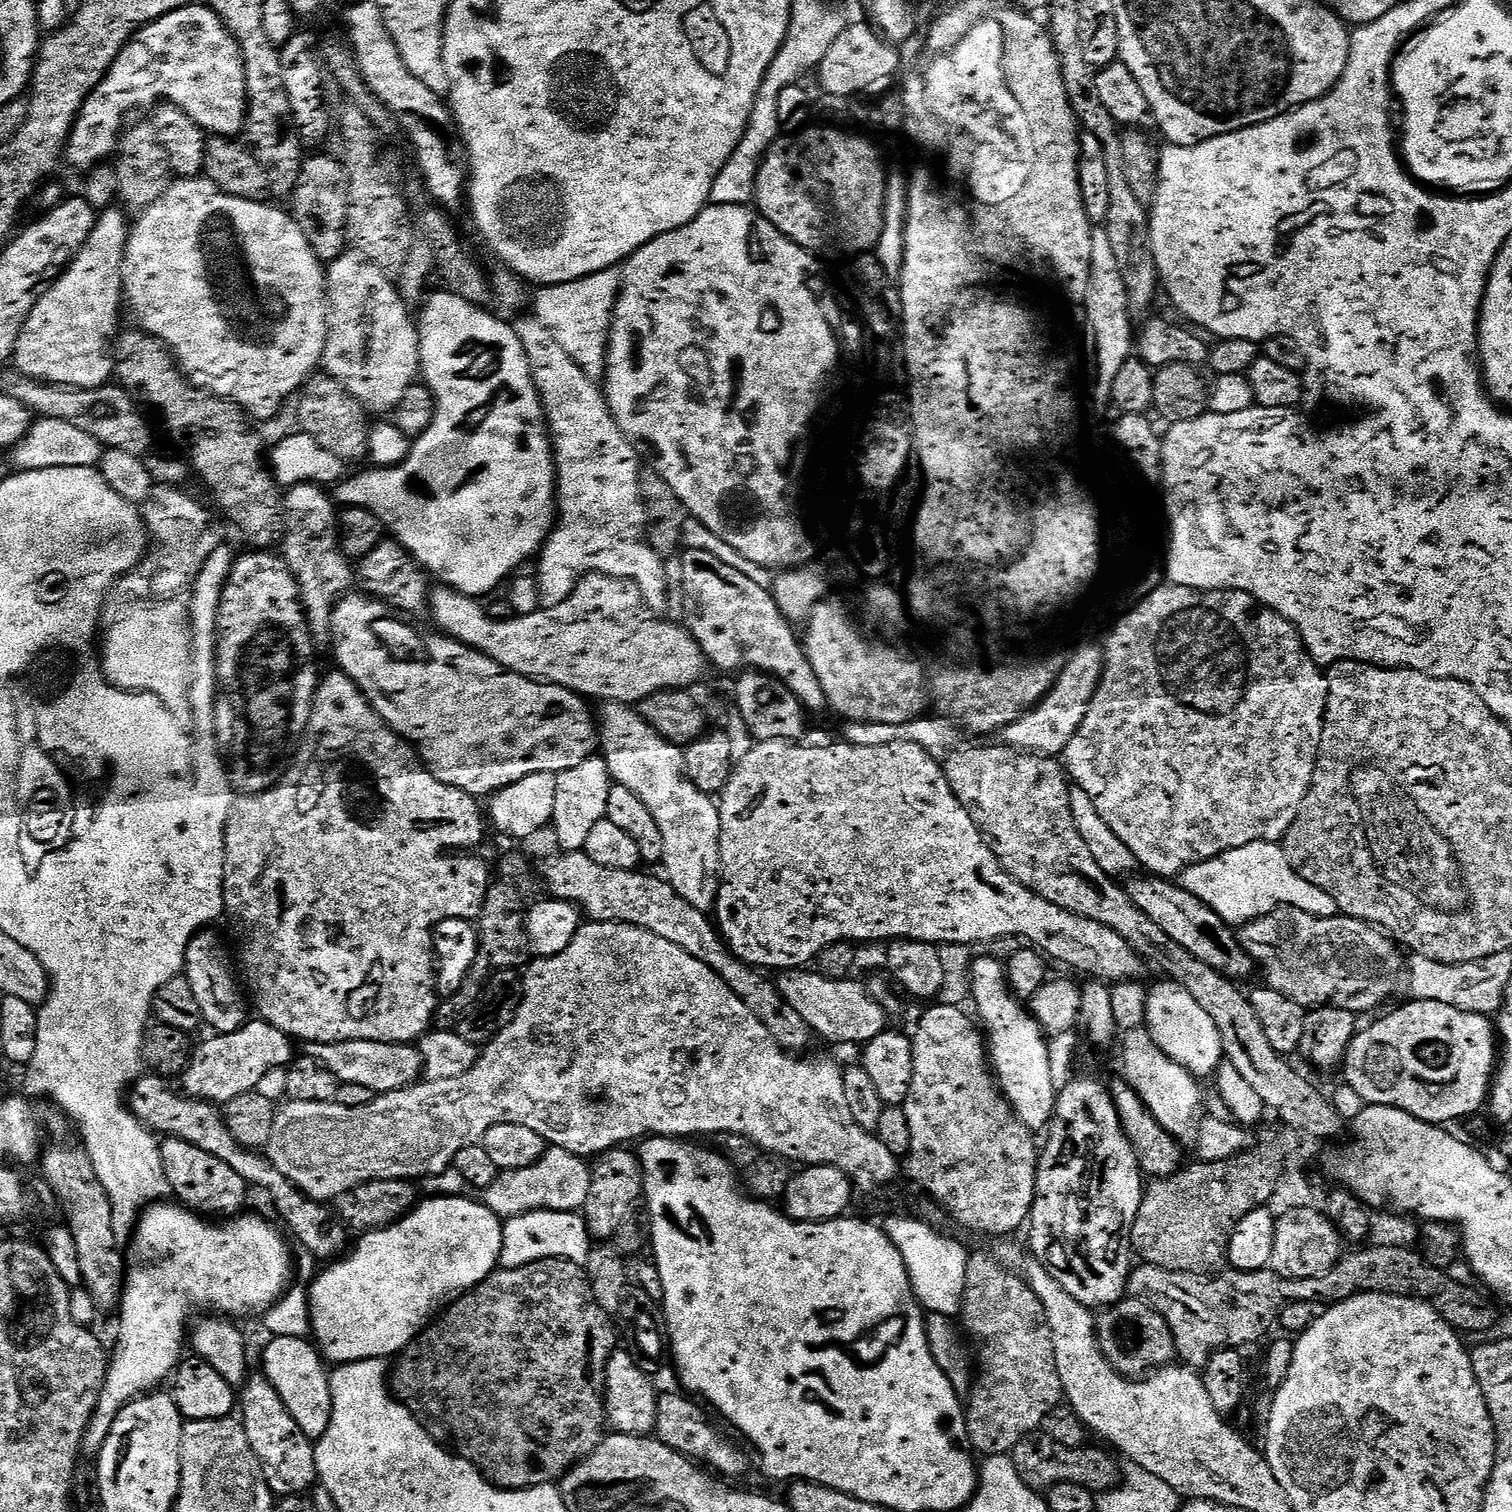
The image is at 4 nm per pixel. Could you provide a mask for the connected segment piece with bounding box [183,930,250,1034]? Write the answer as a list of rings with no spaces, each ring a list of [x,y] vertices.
[[[201,930],[201,931],[197,932],[196,935],[192,937],[192,941],[190,941],[190,943],[186,945],[185,950],[184,950],[183,975],[188,977],[190,986],[194,990],[194,995],[196,995],[196,997],[198,997],[198,1006],[202,1006],[202,1014],[204,1015],[204,1024],[207,1025],[207,1027],[209,1027],[209,1026],[212,1027],[213,1029],[211,1031],[213,1033],[223,1034],[225,1032],[233,1032],[234,1030],[238,1030],[241,1026],[243,1026],[243,1024],[248,1023],[248,1021],[250,1019],[250,1013],[248,1013],[248,1008],[249,1008],[249,1012],[250,1012],[250,1004],[249,1004],[249,1001],[246,999],[245,993],[242,991],[242,988],[241,988],[242,993],[240,993],[240,988],[238,985],[236,985],[236,980],[234,977],[232,977],[231,970],[228,969],[227,966],[224,965],[223,962],[220,961],[218,957],[216,957],[216,936],[214,933],[208,932],[208,931],[212,931],[212,930]]]

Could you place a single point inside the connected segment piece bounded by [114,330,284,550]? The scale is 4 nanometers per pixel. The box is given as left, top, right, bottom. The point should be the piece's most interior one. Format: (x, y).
(226, 450)

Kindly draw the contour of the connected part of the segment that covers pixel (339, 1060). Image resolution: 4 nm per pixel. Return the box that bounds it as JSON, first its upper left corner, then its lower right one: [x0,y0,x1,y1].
[307,1040,424,1094]

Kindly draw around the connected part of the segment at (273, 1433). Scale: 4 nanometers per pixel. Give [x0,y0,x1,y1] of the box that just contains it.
[238,1378,317,1498]

